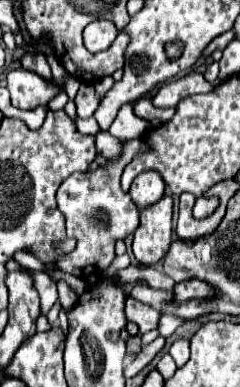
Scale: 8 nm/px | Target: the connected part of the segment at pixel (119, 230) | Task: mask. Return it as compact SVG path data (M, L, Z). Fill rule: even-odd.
M128 140L124 142L124 152L116 162L110 162L98 156L96 164L90 166L88 172L76 172L62 182L58 188L58 208L66 216L66 232L70 238L76 240L74 252L70 252L62 262L58 262L62 272L76 272L78 278L86 278L98 266L98 272L104 272L116 258L114 254L114 240L124 240L138 228L138 206L126 196L120 188L122 170L130 164L136 154L148 152L150 146L142 140ZM102 214L110 218L110 224L102 222Z

